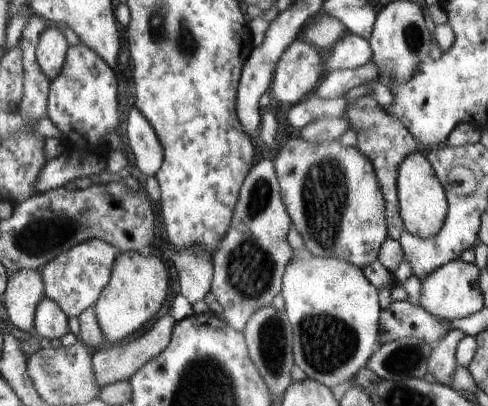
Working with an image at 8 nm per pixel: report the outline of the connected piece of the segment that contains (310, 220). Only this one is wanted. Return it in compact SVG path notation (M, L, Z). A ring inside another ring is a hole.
M294 134L272 162L288 217L312 256L334 257L358 268L364 268L378 258L382 243L389 237L385 200L372 163L358 147L345 147L339 140L315 145Z

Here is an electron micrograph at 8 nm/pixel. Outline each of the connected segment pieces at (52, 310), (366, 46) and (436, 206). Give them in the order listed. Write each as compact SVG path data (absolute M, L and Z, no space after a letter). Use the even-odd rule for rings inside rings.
M45 296L38 303L35 312L35 328L38 337L58 342L59 338L70 332L68 319L57 304Z
M347 33L322 55L325 73L364 66L372 56L370 43L358 35Z
M416 150L402 161L397 173L397 197L404 230L423 239L435 237L443 227L448 203L432 165Z

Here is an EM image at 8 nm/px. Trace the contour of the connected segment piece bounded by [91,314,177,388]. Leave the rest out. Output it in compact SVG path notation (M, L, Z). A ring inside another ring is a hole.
M166 314L156 322L140 338L130 340L127 344L113 344L111 348L104 348L92 352L92 368L97 385L103 386L117 383L120 381L129 381L147 362L155 359L165 348L168 348L172 338L172 331L177 322L172 316Z

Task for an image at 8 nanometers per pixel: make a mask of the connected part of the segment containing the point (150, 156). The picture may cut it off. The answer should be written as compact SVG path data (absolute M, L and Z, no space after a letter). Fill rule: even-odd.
M134 107L128 114L126 138L142 174L155 176L163 162L163 148L148 120Z

